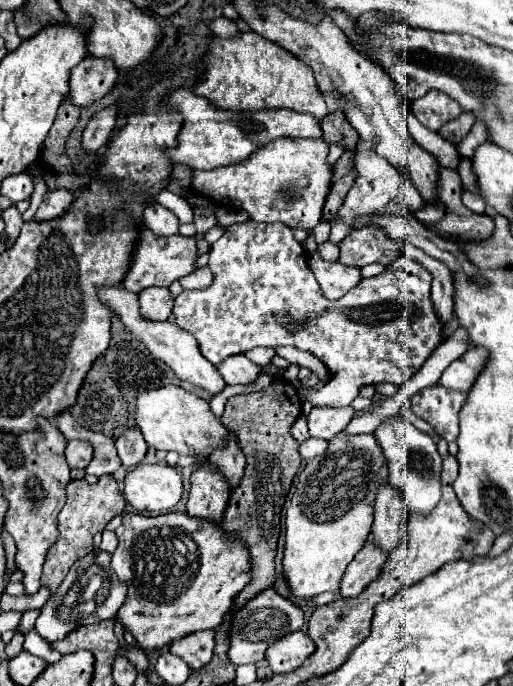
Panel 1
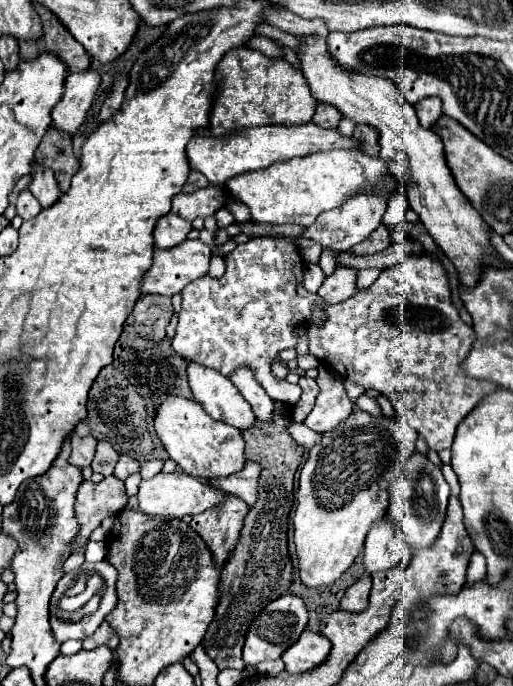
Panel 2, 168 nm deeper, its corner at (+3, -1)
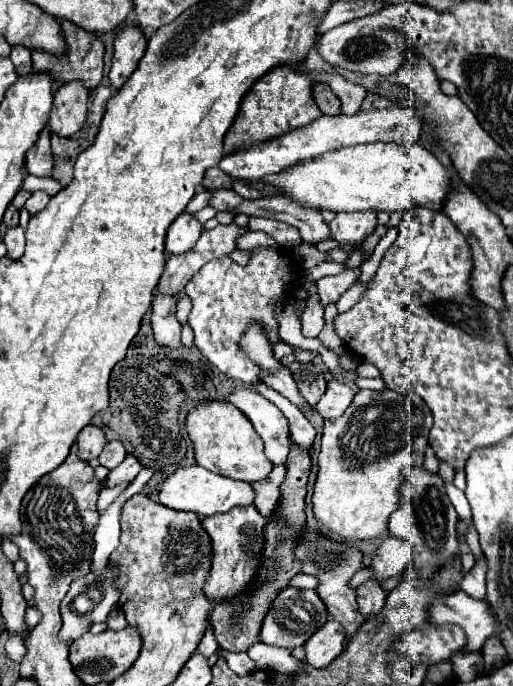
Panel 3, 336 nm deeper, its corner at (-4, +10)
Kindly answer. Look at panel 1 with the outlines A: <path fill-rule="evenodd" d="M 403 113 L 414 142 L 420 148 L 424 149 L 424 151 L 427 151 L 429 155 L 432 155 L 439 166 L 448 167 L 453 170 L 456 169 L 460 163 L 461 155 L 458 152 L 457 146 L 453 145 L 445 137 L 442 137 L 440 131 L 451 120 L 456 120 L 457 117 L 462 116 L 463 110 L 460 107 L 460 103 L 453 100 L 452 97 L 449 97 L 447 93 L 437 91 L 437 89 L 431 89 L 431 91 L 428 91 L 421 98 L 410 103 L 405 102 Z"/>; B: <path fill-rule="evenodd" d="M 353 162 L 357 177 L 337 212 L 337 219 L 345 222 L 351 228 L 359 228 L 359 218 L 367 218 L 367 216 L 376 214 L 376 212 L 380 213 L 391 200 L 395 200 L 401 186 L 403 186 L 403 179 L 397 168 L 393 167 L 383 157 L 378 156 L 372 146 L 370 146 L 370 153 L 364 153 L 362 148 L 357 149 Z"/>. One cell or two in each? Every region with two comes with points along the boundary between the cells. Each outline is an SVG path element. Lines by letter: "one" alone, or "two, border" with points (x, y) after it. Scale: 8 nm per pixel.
A: two, border (410, 103), (409, 107), (413, 114), (427, 128), (439, 132)
B: one

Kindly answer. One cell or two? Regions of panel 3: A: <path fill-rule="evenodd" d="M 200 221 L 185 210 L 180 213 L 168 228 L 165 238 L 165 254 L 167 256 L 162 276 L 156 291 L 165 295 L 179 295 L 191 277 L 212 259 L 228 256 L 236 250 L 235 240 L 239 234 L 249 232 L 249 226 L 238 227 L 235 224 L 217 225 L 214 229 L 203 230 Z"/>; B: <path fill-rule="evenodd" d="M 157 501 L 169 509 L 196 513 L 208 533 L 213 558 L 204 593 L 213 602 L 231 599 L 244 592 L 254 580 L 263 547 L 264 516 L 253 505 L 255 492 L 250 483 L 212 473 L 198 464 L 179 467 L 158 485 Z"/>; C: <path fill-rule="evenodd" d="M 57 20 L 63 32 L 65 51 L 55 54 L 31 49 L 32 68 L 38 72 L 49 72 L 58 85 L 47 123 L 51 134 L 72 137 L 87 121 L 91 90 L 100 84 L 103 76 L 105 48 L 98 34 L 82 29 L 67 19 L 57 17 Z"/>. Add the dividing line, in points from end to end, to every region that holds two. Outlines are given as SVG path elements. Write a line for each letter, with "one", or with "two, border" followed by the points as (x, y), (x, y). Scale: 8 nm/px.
A: two, border (203, 230), (191, 248), (184, 252), (166, 255)
B: two, border (252, 504), (232, 506), (225, 512), (214, 512), (201, 518)
C: two, border (58, 85), (67, 80), (80, 79), (90, 90)

